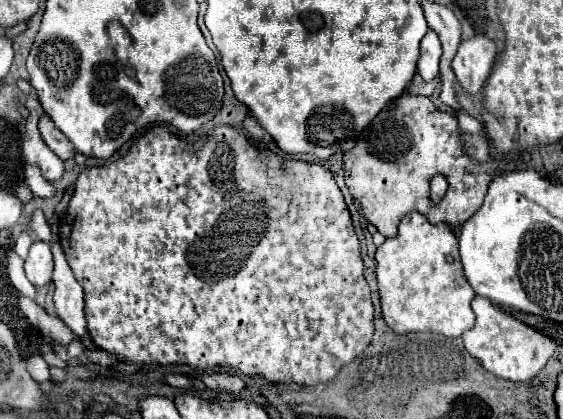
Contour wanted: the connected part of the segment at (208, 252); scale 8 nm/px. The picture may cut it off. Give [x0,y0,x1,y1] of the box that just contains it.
[58,127,372,385]

